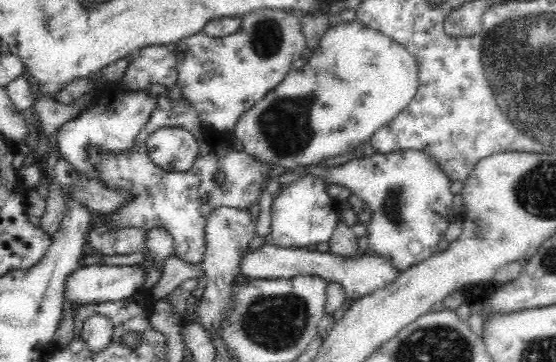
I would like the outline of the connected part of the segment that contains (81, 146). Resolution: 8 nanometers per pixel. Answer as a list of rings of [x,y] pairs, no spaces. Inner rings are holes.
[[[109,83],[108,87],[102,88],[95,94],[96,99],[86,108],[86,111],[62,124],[55,135],[55,144],[60,157],[70,163],[76,172],[92,179],[96,179],[96,175],[88,160],[88,152],[101,149],[111,153],[122,153],[124,149],[132,148],[140,130],[146,125],[150,113],[154,111],[157,99],[156,96],[148,96],[148,89],[126,91],[118,87],[118,83]]]

